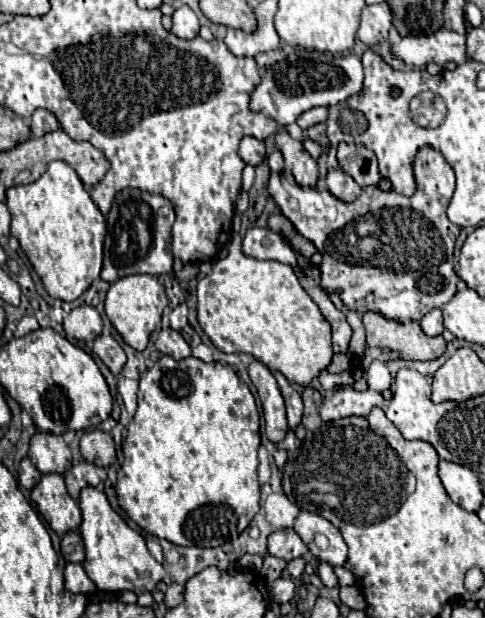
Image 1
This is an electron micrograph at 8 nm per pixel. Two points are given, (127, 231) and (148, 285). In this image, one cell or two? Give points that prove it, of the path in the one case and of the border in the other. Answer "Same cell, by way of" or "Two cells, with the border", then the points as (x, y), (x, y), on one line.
Two cells, with the border (110, 284), (113, 283), (113, 281), (117, 281), (117, 279), (120, 279), (121, 277), (126, 277), (127, 275), (132, 274), (142, 273), (158, 276)

